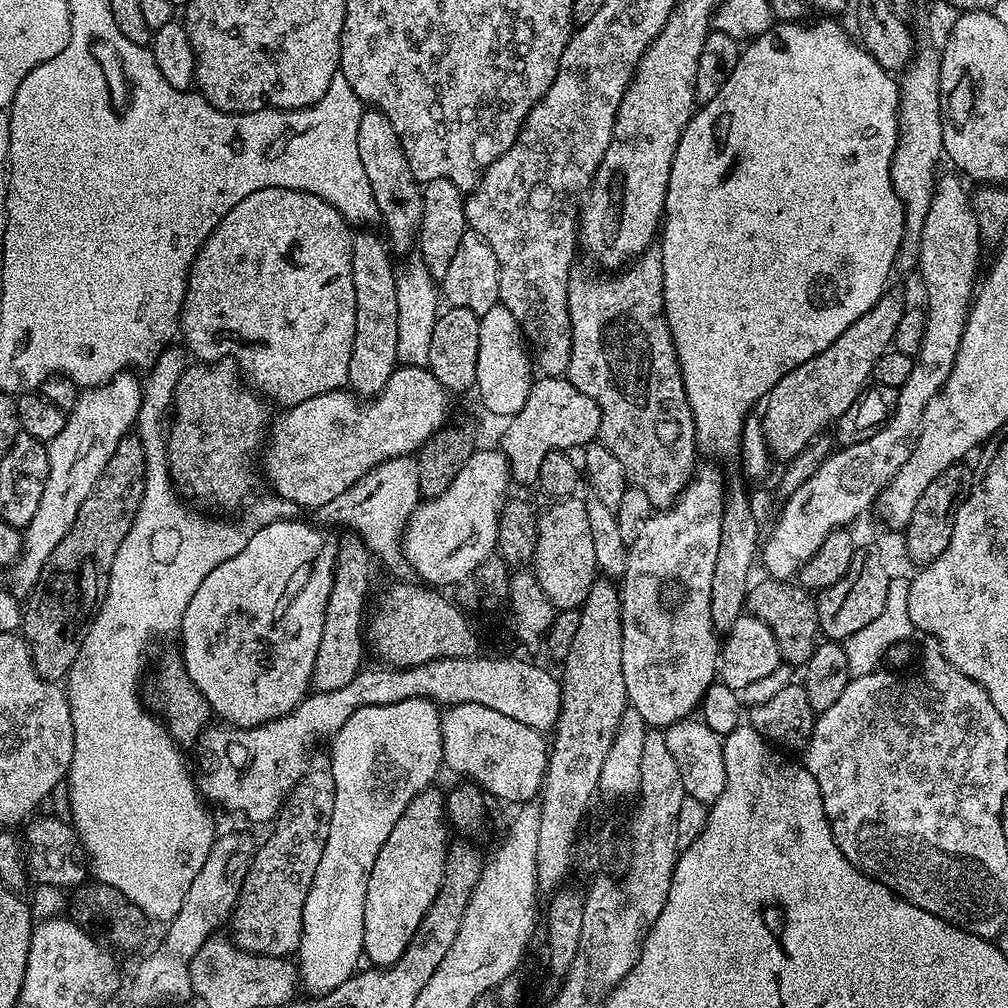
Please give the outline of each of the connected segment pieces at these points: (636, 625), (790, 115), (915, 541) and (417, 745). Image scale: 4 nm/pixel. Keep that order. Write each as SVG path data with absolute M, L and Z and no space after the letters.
M701 463L697 467L692 481L684 487L683 494L668 509L657 511L649 518L646 526L642 526L641 532L638 533L638 538L634 538L634 542L627 545L627 560L622 577L622 599L620 602L622 678L626 682L626 694L628 695L630 707L638 710L638 714L642 714L642 718L648 723L649 729L652 730L663 730L670 727L674 722L689 719L699 709L706 690L718 676L718 633L712 627L712 619L710 618L710 582L712 581L714 566L718 558L718 542L722 538L722 514L724 513L724 497L726 495L726 476L723 476L712 465L715 463L704 463Z
M820 18L817 24L776 22L773 23L772 27L767 28L761 36L745 43L738 58L738 66L734 66L734 74L730 74L730 78L726 78L726 86L722 86L722 90L718 90L718 94L714 94L714 98L710 102L706 102L693 111L692 120L686 126L686 130L678 142L678 150L674 154L674 166L670 170L670 182L666 190L662 231L658 236L658 247L662 254L664 313L668 319L670 334L674 338L674 346L676 347L678 362L682 370L682 382L686 390L686 398L690 402L690 410L696 423L696 446L703 455L705 452L708 455L705 457L708 458L732 455L735 457L740 451L740 439L744 436L744 422L749 419L751 413L748 411L756 403L757 407L767 397L768 391L783 376L790 374L790 370L794 370L794 366L802 366L802 362L806 362L810 358L814 358L814 354L826 350L826 346L830 346L830 342L834 342L834 338L838 338L838 334L842 334L842 330L846 330L846 326L858 322L858 318L862 318L862 314L866 314L866 310L870 310L880 301L881 296L884 295L889 287L888 275L892 272L892 266L894 268L897 265L900 244L904 241L904 207L892 185L892 159L896 149L896 137L900 135L900 86L897 77L893 73L887 72L882 66L878 66L878 62L874 62L874 58L864 51L863 47L853 37L852 41L844 33L843 26L835 24L832 20L835 19Z
M967 463L951 464L930 486L926 486L922 498L918 498L918 506L914 506L914 514L910 514L908 527L903 529L904 544L908 547L908 556L916 563L916 566L929 564L942 554L950 542L950 534L954 534L954 518L962 506L962 502L968 497L974 487L974 476L967 468Z
M394 704L391 706L381 706L379 708L359 708L354 710L354 714L350 714L350 718L346 718L346 722L342 725L339 732L331 737L330 755L332 758L332 773L334 774L334 790L336 797L334 798L334 814L330 818L330 834L326 838L326 850L322 854L322 862L318 862L318 870L314 882L310 886L310 894L308 895L308 907L302 910L302 934L300 935L300 947L298 949L298 969L300 983L306 989L312 991L311 995L316 998L323 998L326 993L332 991L333 988L342 986L342 982L346 982L357 971L356 963L362 960L364 956L364 886L368 883L368 875L372 869L372 860L378 858L378 850L380 845L386 842L386 838L390 834L390 830L394 830L396 820L404 816L404 811L410 806L412 798L422 789L429 785L430 780L436 774L436 764L438 766L444 764L444 751L442 750L442 738L439 734L432 736L411 736L412 723L416 720L416 712L412 706L404 704Z

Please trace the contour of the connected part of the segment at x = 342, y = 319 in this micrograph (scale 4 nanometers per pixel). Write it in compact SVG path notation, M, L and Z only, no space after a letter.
M263 188L254 190L250 198L242 198L238 206L230 210L218 222L218 226L208 235L208 240L200 247L192 269L188 271L188 289L184 305L180 312L179 335L184 336L183 347L192 352L200 362L232 361L242 373L243 379L261 397L269 401L277 400L280 406L291 406L298 402L306 402L306 398L318 398L318 394L326 394L343 389L348 382L350 370L350 354L354 346L354 274L352 273L352 237L350 225L344 215L328 201L309 192L299 192L293 188Z

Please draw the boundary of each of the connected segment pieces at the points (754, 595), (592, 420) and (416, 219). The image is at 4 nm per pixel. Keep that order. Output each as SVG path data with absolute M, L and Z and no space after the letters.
M764 578L761 584L753 583L749 587L746 608L751 615L762 618L762 622L766 622L770 630L774 630L785 665L807 665L821 635L820 619L816 613L816 596L809 589L803 588L799 582L792 580Z
M541 375L529 390L525 405L510 417L500 436L499 451L508 459L511 479L535 485L540 478L542 458L551 452L583 449L600 435L600 411L596 400L575 388L567 378Z
M373 107L361 111L354 133L354 147L356 156L366 170L366 178L370 178L370 190L374 194L379 219L384 219L385 226L389 228L386 236L391 247L408 248L411 244L413 247L423 218L422 185L410 170L406 150L402 150L402 142L398 134L394 134L390 118Z

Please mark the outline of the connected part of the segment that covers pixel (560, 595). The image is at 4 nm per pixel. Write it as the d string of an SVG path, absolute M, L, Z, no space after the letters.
M560 498L539 513L536 522L536 545L530 561L530 570L538 578L538 586L546 590L553 609L579 609L586 602L590 586L598 578L594 539L590 534L585 501L577 498Z

